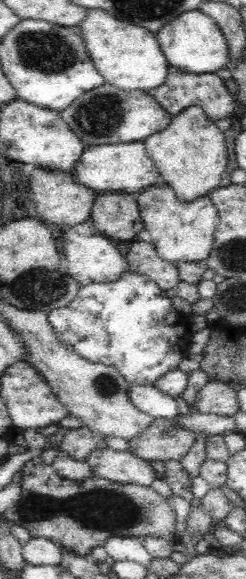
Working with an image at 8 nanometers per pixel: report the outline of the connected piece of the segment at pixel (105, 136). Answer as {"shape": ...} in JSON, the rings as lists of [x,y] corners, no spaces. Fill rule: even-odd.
{"shape":[[[107,83],[88,90],[77,98],[69,108],[61,112],[61,118],[69,124],[79,140],[83,141],[84,146],[144,140],[163,130],[172,120],[171,114],[147,91],[127,92]]]}

